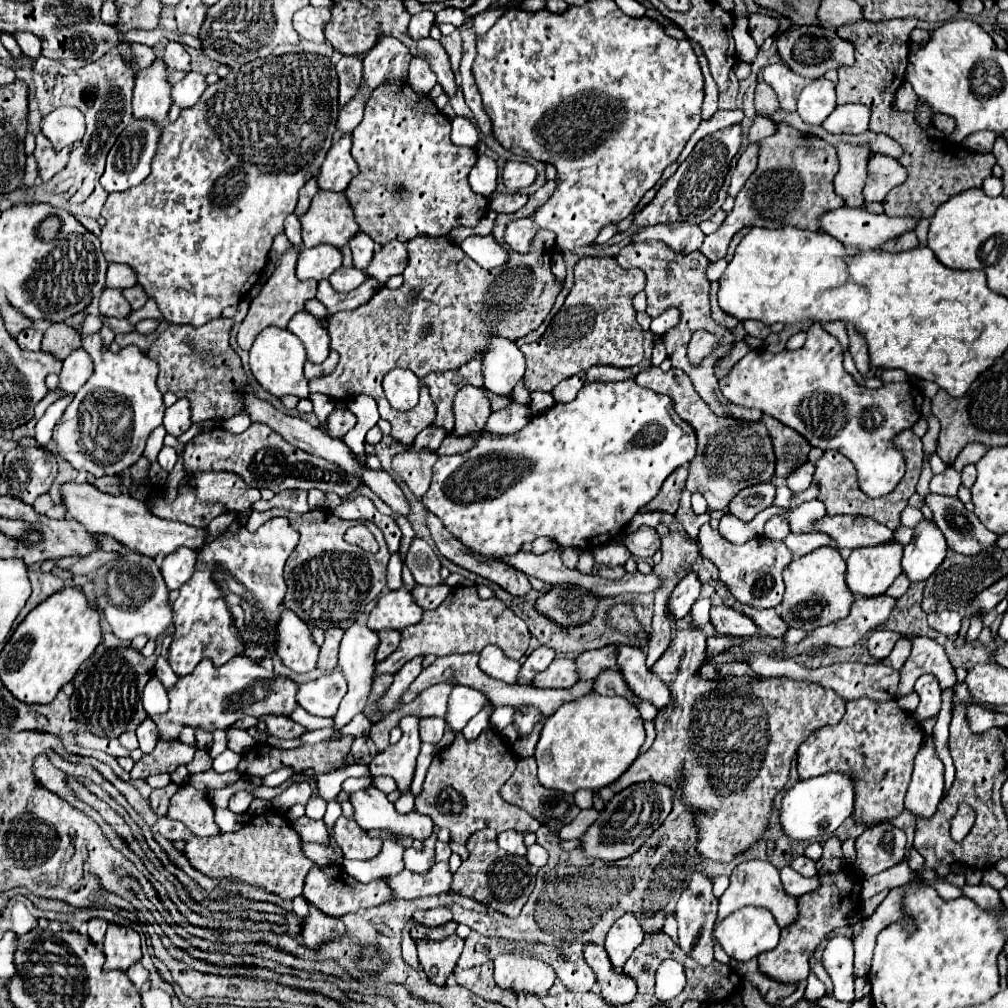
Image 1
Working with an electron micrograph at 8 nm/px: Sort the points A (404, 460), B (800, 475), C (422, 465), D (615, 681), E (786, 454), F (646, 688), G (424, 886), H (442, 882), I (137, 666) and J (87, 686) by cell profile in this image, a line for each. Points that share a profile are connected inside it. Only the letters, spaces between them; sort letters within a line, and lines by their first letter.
A C
B
D
E
F
G H
I J

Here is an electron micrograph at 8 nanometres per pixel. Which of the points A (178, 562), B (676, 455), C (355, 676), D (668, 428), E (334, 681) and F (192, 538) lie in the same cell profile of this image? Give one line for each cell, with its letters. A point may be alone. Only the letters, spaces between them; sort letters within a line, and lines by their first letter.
A
B D
C
E
F

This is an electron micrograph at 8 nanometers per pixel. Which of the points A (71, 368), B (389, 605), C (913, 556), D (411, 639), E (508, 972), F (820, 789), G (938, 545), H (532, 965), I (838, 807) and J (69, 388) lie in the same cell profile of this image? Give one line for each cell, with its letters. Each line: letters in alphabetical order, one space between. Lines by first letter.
A J
B
C G
D
E H
F I

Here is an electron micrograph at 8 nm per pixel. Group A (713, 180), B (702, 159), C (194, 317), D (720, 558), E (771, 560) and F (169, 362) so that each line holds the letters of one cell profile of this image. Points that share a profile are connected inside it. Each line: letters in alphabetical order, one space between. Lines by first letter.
A B
C
D E
F

